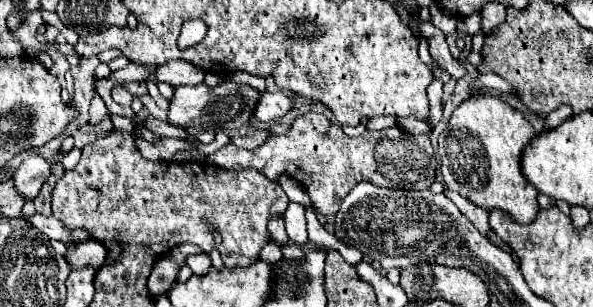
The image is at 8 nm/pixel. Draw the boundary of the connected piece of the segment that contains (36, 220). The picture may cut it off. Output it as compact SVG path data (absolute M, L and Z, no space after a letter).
M33 214L33 216L25 216L25 220L35 226L37 230L41 230L43 234L47 234L51 240L61 240L67 244L73 242L85 242L85 240L93 240L87 232L67 232L63 228L63 224L59 224L59 220L55 220L53 216L41 216L41 214Z

